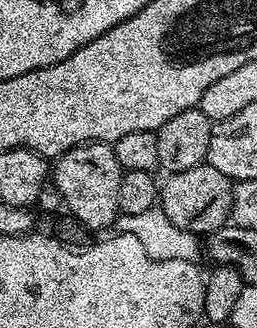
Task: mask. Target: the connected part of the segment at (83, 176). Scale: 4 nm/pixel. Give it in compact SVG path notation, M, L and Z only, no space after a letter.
M108 142L80 144L77 148L62 153L55 164L54 181L61 191L63 207L71 216L78 218L78 222L82 222L90 229L111 229L120 210L118 186L122 175L115 147Z

